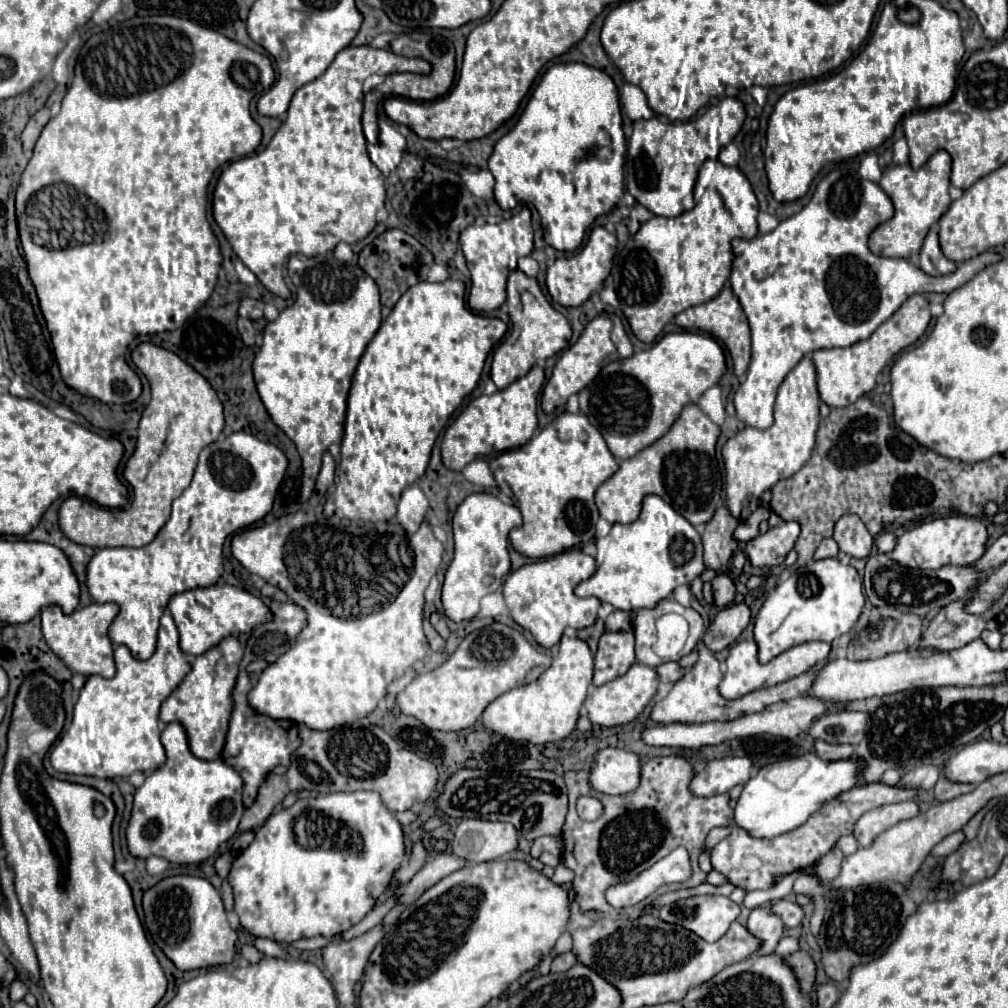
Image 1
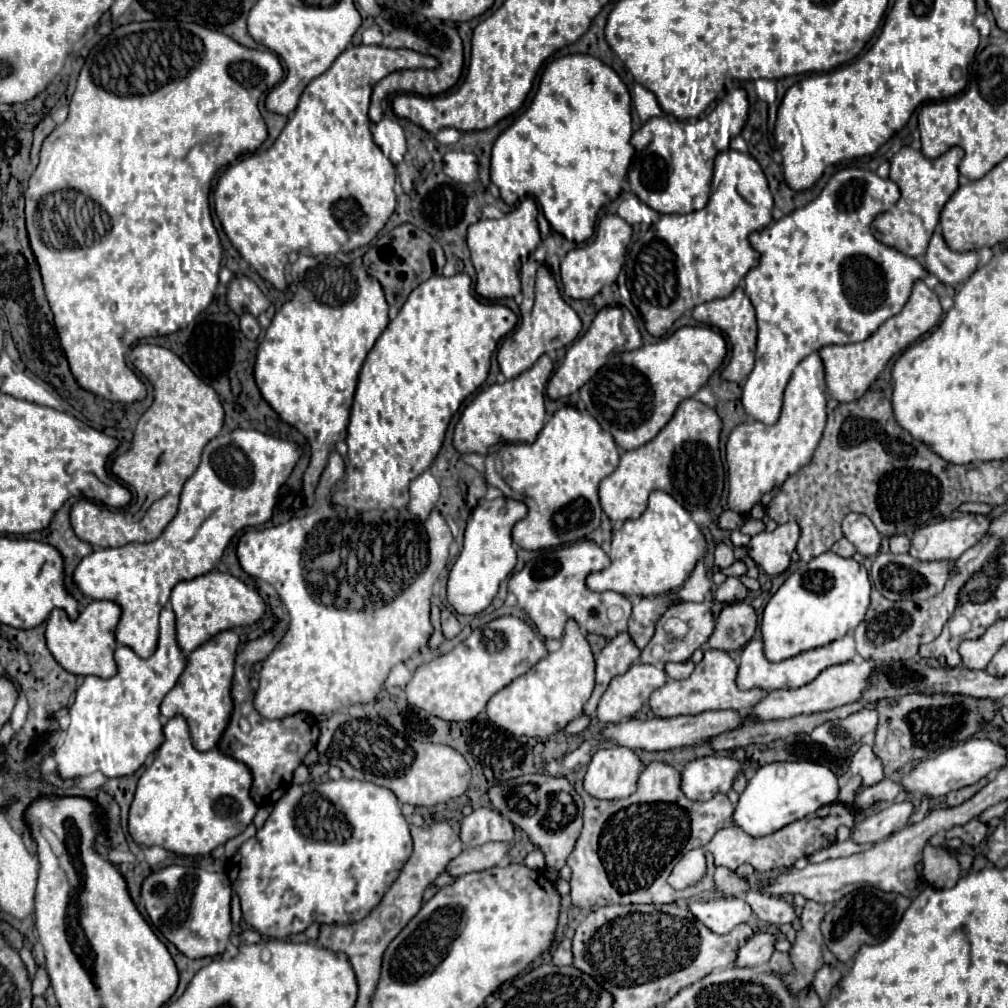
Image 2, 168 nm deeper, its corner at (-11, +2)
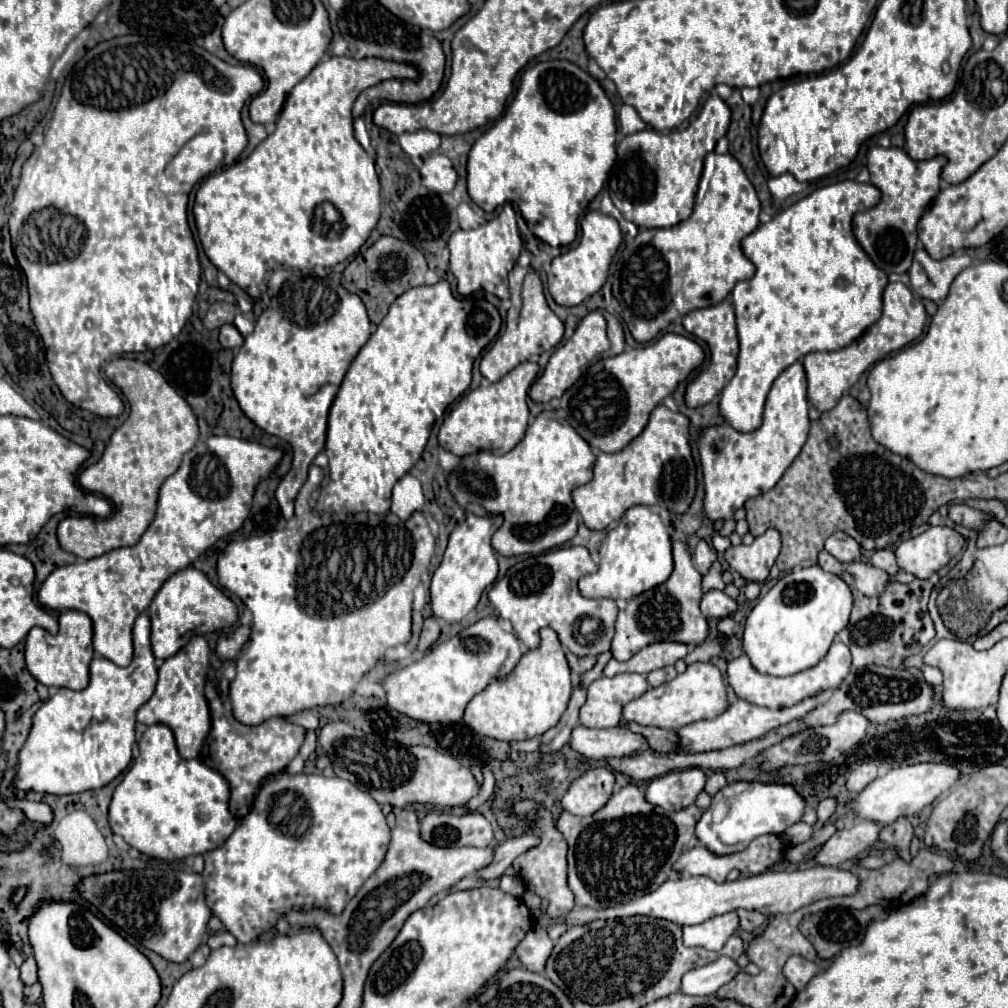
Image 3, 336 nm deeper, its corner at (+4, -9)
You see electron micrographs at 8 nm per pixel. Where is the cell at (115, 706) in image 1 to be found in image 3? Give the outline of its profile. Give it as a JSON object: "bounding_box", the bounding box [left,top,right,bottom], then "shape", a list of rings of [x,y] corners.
{"bounding_box":[13,613,157,795],"shape":[[[141,613],[133,625],[133,647],[135,655],[127,667],[117,667],[105,657],[95,657],[89,665],[89,685],[81,691],[73,689],[59,689],[53,697],[49,697],[33,715],[33,725],[19,751],[19,761],[15,767],[13,785],[17,789],[33,789],[39,793],[51,795],[69,795],[69,793],[83,793],[89,789],[99,789],[113,781],[133,757],[133,743],[135,743],[135,713],[145,699],[153,695],[153,687],[157,683],[157,665],[151,651],[149,641],[151,621],[147,613]]]}

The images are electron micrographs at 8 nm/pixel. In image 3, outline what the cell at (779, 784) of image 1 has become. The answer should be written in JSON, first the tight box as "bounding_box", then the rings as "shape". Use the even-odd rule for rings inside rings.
{"bounding_box":[695,783,805,855],"shape":[[[731,783],[719,789],[709,809],[703,811],[701,819],[695,825],[695,837],[715,855],[731,855],[743,851],[755,837],[761,835],[779,835],[787,827],[795,825],[803,817],[805,801],[791,785],[763,785],[763,783]],[[721,807],[729,807],[721,819]]]}

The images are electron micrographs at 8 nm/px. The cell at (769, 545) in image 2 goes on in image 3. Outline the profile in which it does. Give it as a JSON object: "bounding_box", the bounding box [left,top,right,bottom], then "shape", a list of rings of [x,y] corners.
{"bounding_box":[723,529,781,583],"shape":[[[767,529],[763,535],[755,537],[751,545],[729,547],[723,553],[723,559],[733,567],[743,579],[763,583],[769,575],[781,549],[781,539],[777,529]]]}

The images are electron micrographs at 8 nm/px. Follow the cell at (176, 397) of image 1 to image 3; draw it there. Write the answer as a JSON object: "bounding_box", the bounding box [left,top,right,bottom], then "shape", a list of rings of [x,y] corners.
{"bounding_box":[57,359,199,559],"shape":[[[113,359],[105,367],[105,375],[117,387],[121,387],[131,405],[131,413],[127,421],[111,435],[101,459],[85,467],[79,475],[79,485],[83,489],[101,491],[115,505],[113,515],[107,519],[70,515],[57,527],[61,547],[81,559],[93,559],[111,549],[137,543],[141,533],[155,517],[161,483],[179,469],[183,455],[199,437],[197,419],[187,401],[179,397],[163,375],[151,369],[147,363],[135,359]]]}

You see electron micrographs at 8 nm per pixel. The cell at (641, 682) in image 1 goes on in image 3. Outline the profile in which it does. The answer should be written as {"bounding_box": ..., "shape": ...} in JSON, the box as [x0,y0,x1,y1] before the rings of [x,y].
{"bounding_box":[579,673,647,729],"shape":[[[621,673],[615,677],[601,677],[593,683],[587,685],[587,699],[581,707],[579,713],[579,721],[585,727],[593,727],[593,729],[605,729],[605,727],[617,727],[621,721],[621,709],[625,703],[641,697],[647,691],[647,679],[645,675],[639,673]]]}

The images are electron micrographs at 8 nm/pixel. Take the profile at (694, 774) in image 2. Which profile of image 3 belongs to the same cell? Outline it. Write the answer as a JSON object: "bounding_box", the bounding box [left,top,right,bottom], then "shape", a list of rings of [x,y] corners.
{"bounding_box":[645,769,705,811],"shape":[[[681,769],[665,773],[657,779],[651,779],[645,789],[645,799],[655,807],[667,811],[679,811],[695,803],[697,795],[705,787],[705,773],[701,769]]]}

